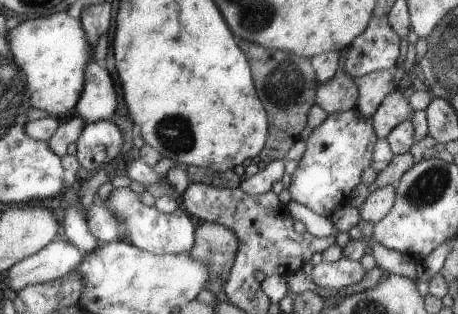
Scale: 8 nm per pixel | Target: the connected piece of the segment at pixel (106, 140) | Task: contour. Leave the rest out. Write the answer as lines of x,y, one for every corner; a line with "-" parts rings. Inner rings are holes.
109,120
86,123
76,140
76,156
88,172
96,173
102,164
112,162
122,152
122,130

